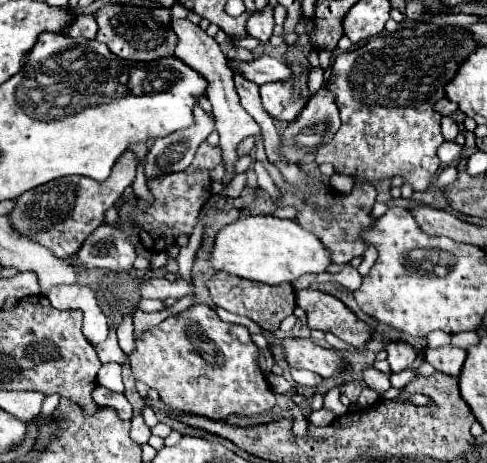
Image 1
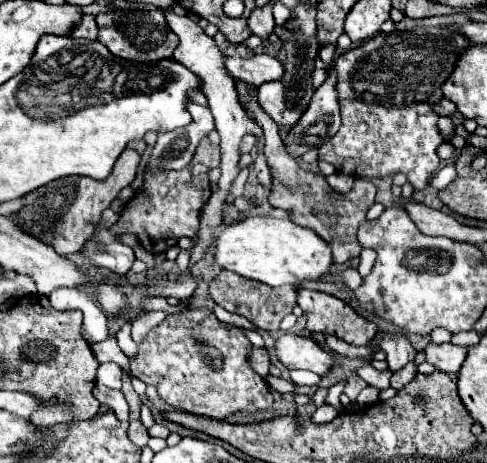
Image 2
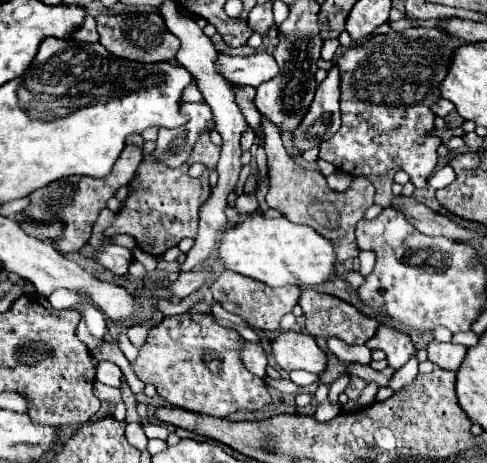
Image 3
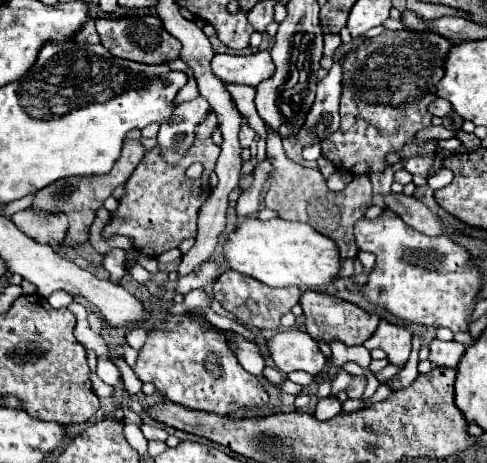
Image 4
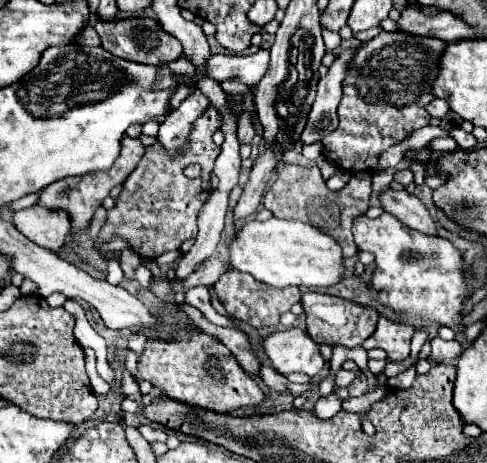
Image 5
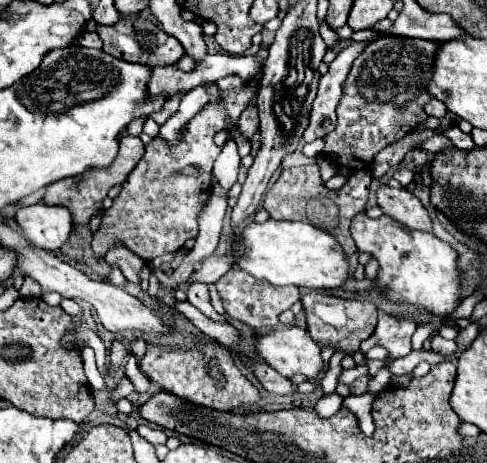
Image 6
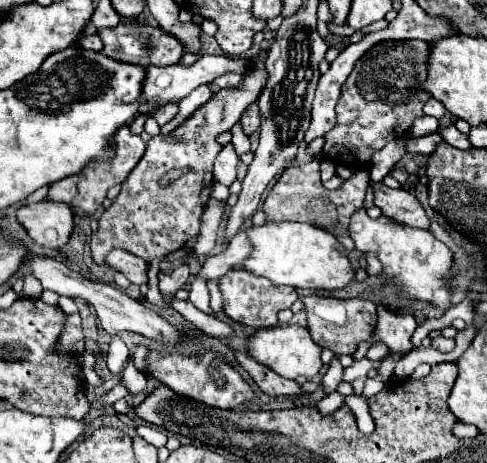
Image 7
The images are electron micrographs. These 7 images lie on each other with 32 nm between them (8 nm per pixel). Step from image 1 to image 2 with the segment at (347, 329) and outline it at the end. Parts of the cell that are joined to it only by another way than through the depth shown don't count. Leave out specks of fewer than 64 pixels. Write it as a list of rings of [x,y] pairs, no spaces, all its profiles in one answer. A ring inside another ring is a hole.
[[[300,290],[298,306],[304,310],[308,320],[306,328],[312,334],[332,334],[348,344],[364,346],[378,332],[374,322],[356,314],[356,310],[346,302],[324,292]]]

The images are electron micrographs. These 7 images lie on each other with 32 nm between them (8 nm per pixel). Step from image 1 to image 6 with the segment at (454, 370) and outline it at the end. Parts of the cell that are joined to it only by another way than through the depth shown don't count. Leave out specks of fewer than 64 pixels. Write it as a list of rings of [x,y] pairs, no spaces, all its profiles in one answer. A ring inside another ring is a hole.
[[[434,336],[432,338],[432,350],[446,356],[446,354],[452,354],[456,350],[456,342],[454,340],[446,340],[442,336]]]

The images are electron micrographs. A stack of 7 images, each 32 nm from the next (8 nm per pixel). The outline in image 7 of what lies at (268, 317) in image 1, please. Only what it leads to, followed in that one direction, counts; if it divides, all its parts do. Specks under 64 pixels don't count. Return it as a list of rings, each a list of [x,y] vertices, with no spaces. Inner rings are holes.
[[[236,268],[236,270],[226,272],[220,280],[220,290],[222,290],[222,296],[224,296],[226,316],[232,318],[234,322],[252,326],[256,330],[276,326],[278,324],[276,314],[284,308],[290,308],[294,304],[294,300],[298,300],[298,294],[296,294],[294,288],[276,286],[270,280],[264,280],[262,276],[252,276],[252,272],[244,270],[244,268]]]

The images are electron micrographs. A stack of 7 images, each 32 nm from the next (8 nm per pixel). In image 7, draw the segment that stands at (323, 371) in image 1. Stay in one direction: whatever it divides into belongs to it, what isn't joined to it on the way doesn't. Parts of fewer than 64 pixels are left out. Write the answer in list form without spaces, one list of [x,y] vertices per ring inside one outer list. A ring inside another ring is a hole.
[[[278,324],[278,326],[268,328],[268,330],[256,330],[248,338],[248,354],[256,362],[272,368],[282,378],[292,378],[292,380],[296,376],[306,376],[306,378],[316,376],[322,368],[320,352],[322,352],[322,348],[312,342],[308,328],[302,328],[302,326],[296,326],[296,324],[288,324],[288,326]]]

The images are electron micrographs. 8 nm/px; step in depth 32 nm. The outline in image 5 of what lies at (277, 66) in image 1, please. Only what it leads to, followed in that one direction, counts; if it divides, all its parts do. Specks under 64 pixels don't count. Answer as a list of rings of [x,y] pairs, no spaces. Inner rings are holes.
[[[258,50],[250,56],[240,54],[214,54],[208,58],[204,76],[214,76],[214,80],[238,78],[246,86],[256,86],[268,70],[268,50]]]

